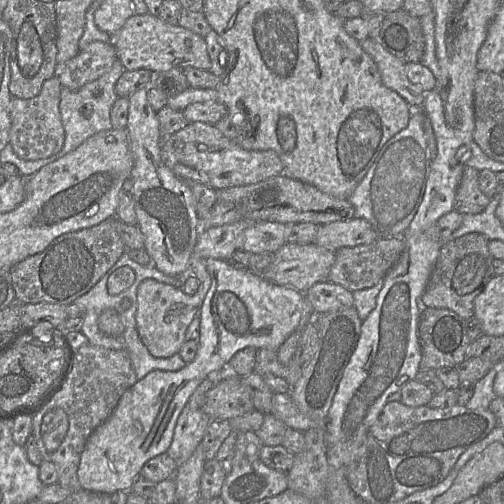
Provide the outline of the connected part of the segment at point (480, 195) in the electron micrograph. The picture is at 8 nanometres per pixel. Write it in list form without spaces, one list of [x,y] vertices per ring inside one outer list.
[[[470,166],[464,168],[454,201],[454,210],[461,214],[481,213],[490,203],[491,199],[480,189],[479,173],[480,171]]]

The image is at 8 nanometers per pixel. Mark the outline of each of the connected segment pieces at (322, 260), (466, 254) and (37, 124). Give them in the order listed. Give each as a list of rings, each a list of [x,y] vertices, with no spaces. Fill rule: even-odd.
[[[285,243],[273,253],[273,262],[259,275],[276,285],[305,293],[314,284],[327,281],[335,252],[314,243]]]
[[[469,233],[450,239],[440,249],[421,300],[429,308],[444,308],[464,320],[474,317],[474,299],[485,288],[493,275],[493,260],[489,240],[480,233]]]
[[[53,75],[44,82],[36,97],[30,99],[12,97],[10,102],[9,144],[21,159],[39,160],[56,154],[62,149],[65,130],[59,111],[61,88],[58,77]]]

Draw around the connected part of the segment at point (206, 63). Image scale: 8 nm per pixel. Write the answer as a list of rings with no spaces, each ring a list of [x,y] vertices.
[[[147,12],[143,15],[133,14],[122,28],[112,35],[117,58],[125,70],[146,69],[154,74],[168,71],[172,68],[186,67],[210,70],[211,61],[205,39],[180,25],[171,25]]]

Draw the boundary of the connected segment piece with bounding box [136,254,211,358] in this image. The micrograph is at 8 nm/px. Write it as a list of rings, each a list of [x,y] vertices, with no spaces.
[[[192,254],[190,268],[199,282],[198,290],[193,295],[186,295],[182,289],[160,283],[154,279],[145,279],[138,287],[136,328],[149,353],[156,358],[168,358],[178,354],[182,344],[186,341],[187,328],[196,314],[199,314],[210,288],[211,278],[206,269],[205,260]]]

